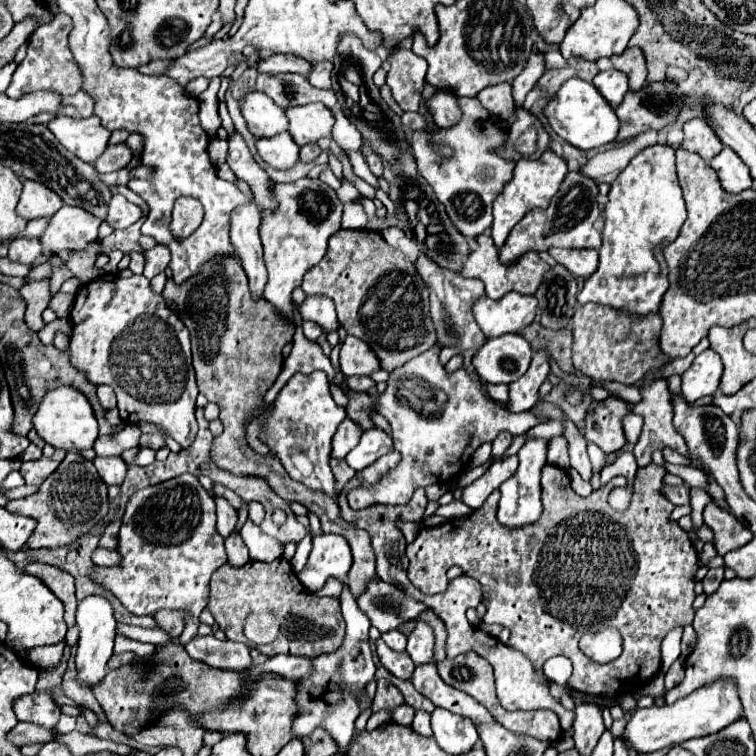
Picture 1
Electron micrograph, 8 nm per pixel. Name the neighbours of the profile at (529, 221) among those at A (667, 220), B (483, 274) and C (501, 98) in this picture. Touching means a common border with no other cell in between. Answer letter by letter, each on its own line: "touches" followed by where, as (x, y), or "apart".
A: touches (601, 239)
B: touches (513, 263)
C: apart

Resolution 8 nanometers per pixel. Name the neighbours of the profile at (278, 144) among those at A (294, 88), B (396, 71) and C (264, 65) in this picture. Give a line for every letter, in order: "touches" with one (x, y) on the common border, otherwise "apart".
A: apart
B: apart
C: apart

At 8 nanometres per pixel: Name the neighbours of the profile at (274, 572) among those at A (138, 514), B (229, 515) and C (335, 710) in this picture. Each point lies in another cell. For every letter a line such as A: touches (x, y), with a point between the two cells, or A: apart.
A: touches (209, 583)
B: apart
C: touches (342, 638)

